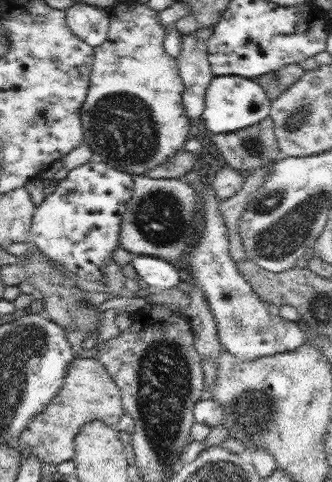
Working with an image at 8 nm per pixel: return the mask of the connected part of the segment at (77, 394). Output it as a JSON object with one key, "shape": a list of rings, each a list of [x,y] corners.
{"shape":[[[97,357],[73,359],[59,393],[43,412],[37,413],[18,437],[18,450],[23,456],[33,454],[41,463],[59,465],[71,460],[75,453],[74,439],[89,421],[103,421],[109,427],[117,427],[124,414],[121,393],[113,378]]]}

